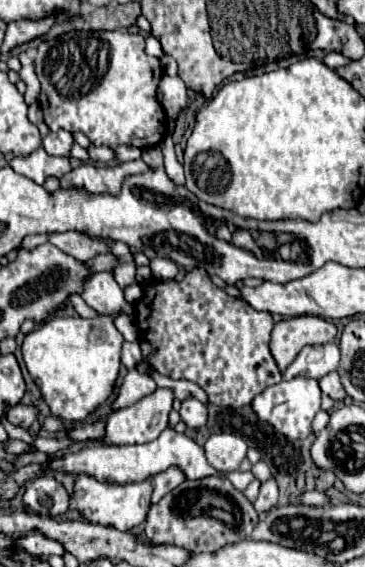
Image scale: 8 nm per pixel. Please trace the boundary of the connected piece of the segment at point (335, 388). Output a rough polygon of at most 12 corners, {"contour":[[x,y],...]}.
{"contour":[[337,372],[319,380],[321,392],[333,400],[347,396]]}

